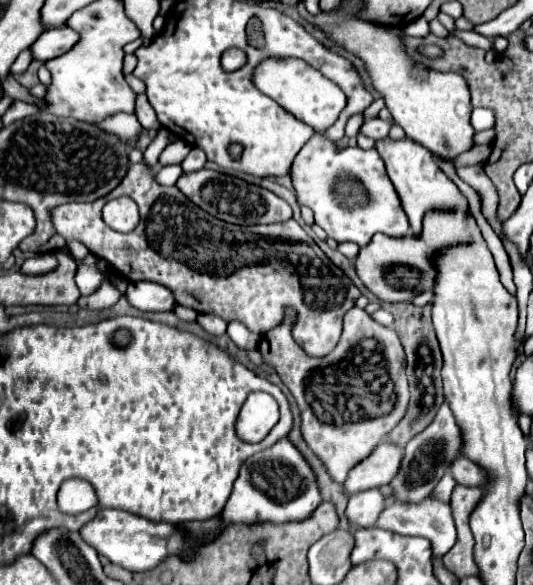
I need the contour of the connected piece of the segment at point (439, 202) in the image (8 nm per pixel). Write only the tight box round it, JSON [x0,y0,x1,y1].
[376,138,468,234]

